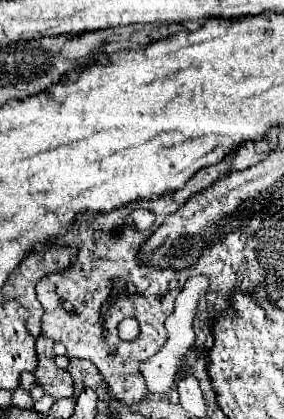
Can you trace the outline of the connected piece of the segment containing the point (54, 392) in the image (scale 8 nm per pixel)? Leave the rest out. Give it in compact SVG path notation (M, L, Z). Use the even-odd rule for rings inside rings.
M44 335L38 337L38 341L36 341L38 367L34 369L36 383L40 383L44 387L44 393L54 399L70 397L72 395L72 377L66 369L56 367L52 347L54 347L52 339L46 339Z

